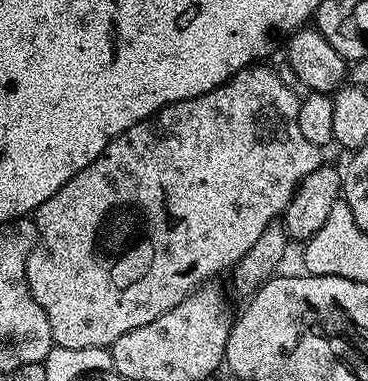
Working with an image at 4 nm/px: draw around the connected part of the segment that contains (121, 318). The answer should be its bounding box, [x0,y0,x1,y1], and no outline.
[25,65,322,349]

